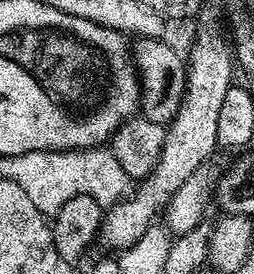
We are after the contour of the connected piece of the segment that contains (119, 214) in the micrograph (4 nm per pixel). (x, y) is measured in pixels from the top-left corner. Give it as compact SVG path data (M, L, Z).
M206 20L203 22L202 29L198 32L198 45L191 50L190 60L188 56L185 65L186 92L182 95L178 112L170 119L170 123L165 125L164 146L160 150L158 160L154 163L154 170L137 181L135 188L138 189L135 192L133 189L125 198L105 209L104 219L100 225L100 240L102 236L103 242L110 248L118 248L117 250L131 248L152 226L153 220L150 219L157 212L159 215L165 209L166 204L172 198L172 194L176 194L176 190L180 190L180 186L184 186L184 182L188 178L192 178L194 171L203 167L209 161L206 159L213 154L214 148L219 147L218 135L216 134L216 118L220 112L220 105L224 102L224 94L228 94L228 90L232 87L233 80L230 79L233 78L234 72L236 74L236 63L235 57L232 55L231 45L225 35L222 37L222 32L218 29L216 21Z

